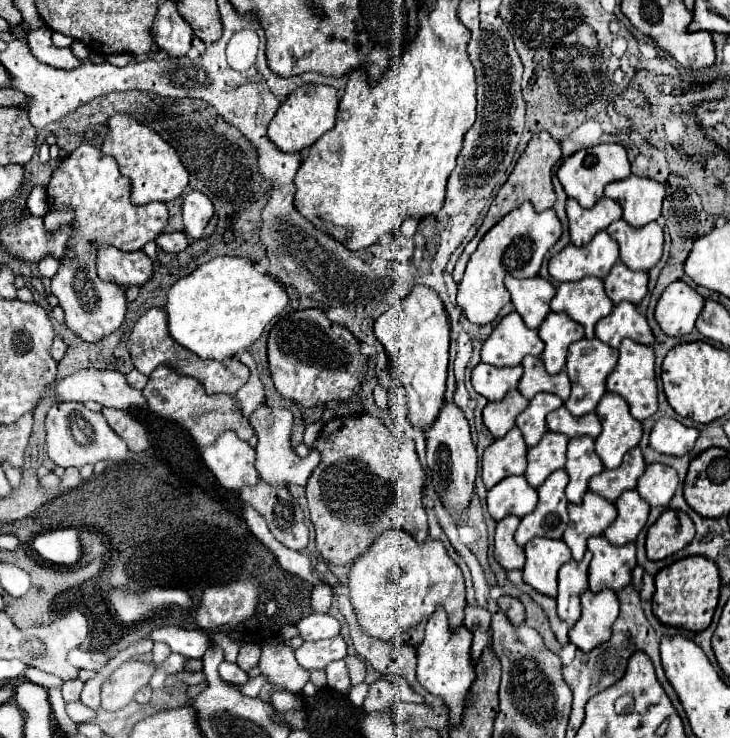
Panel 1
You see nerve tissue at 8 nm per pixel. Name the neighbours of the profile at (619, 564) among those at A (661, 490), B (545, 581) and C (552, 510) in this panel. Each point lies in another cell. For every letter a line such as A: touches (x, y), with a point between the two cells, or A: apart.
A: apart
B: apart
C: apart

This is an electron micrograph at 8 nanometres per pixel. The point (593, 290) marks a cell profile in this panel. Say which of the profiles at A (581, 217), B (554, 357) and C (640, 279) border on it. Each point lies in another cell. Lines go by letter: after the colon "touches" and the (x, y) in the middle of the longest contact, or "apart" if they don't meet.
A: apart
B: touches (572, 320)
C: touches (606, 293)

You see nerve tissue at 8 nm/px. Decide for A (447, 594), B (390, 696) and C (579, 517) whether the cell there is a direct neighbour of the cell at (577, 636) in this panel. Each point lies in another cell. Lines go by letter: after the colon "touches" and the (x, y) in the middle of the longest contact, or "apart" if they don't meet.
A: apart
B: apart
C: apart

